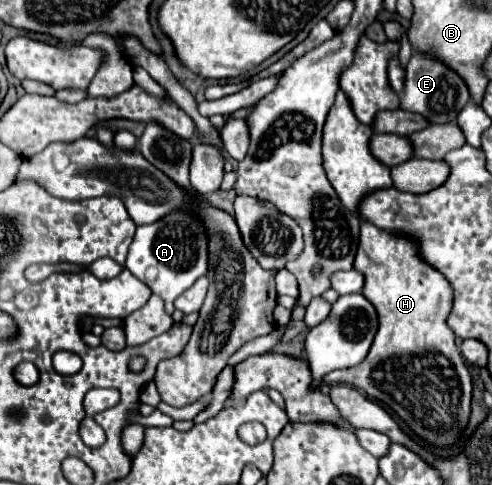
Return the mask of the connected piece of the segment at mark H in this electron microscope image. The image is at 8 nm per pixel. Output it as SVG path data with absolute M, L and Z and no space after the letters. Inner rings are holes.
M363 220L361 222L361 238L359 238L359 250L355 256L355 270L363 272L365 286L363 296L377 308L379 314L379 330L375 334L371 352L367 354L367 360L363 364L357 364L355 368L335 370L323 378L325 384L337 382L337 384L351 384L359 390L363 390L367 396L381 400L391 410L395 410L409 426L411 430L435 446L451 446L459 440L461 432L467 426L469 420L469 404L471 404L471 376L467 370L467 364L461 356L461 350L455 346L455 334L451 328L447 328L447 316L451 312L453 304L453 288L441 276L431 264L427 264L419 254L419 244L415 238L393 234L381 228L375 228L375 224ZM425 352L439 352L449 360L393 360L401 356L417 356Z

